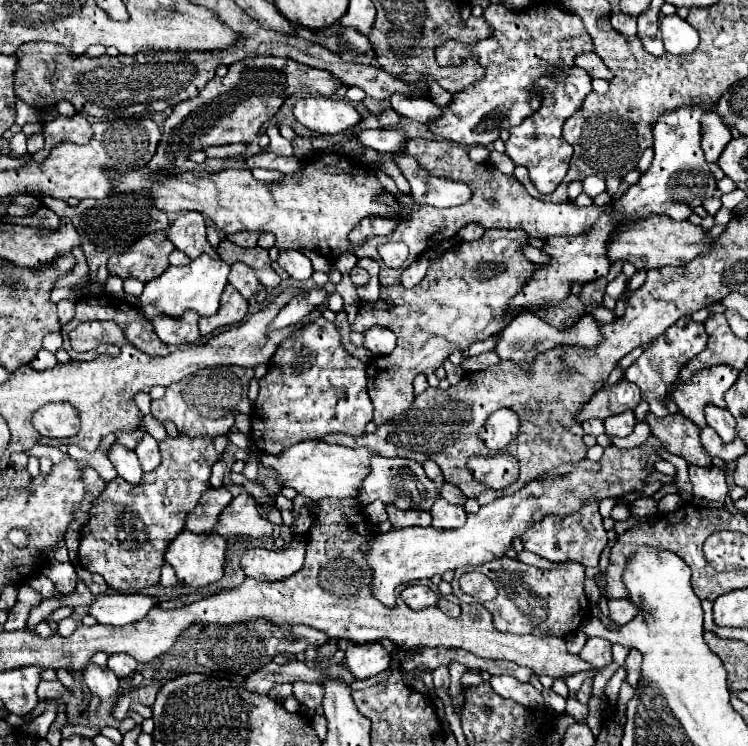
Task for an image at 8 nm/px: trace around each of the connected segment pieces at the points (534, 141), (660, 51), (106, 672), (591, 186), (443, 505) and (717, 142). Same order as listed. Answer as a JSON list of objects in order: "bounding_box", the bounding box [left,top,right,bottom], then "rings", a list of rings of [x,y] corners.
[{"bounding_box":[506,67,592,195],"rings":[[[560,67],[554,75],[546,75],[538,79],[532,93],[542,97],[540,109],[528,119],[524,119],[524,123],[510,129],[510,137],[506,141],[506,155],[516,165],[528,167],[530,175],[534,177],[534,187],[542,195],[552,193],[568,171],[574,149],[564,141],[562,125],[584,103],[586,95],[592,91],[590,83],[592,83],[592,77],[580,67]]]},{"bounding_box":[641,36,665,57],"rings":[[[644,36],[641,38],[641,41],[644,48],[654,56],[659,57],[665,53],[663,42],[659,37],[649,38],[648,36]]]},{"bounding_box":[82,663,118,701],"rings":[[[86,663],[82,669],[82,677],[88,685],[88,689],[98,695],[102,701],[108,697],[114,697],[118,693],[118,677],[108,667],[100,667],[96,663]]]},{"bounding_box":[584,177,606,197],"rings":[[[588,177],[584,179],[584,193],[588,197],[596,197],[598,193],[602,193],[606,187],[604,187],[604,181],[602,179],[596,179],[596,177]]]},{"bounding_box":[430,499,466,529],"rings":[[[438,499],[432,505],[430,515],[432,515],[432,527],[436,527],[436,529],[458,529],[466,523],[464,507],[450,505],[444,499]]]},{"bounding_box":[700,109,732,163],"rings":[[[710,109],[708,113],[704,113],[700,125],[702,125],[702,151],[706,155],[706,161],[716,163],[720,153],[732,139],[730,129],[724,123],[724,119],[716,113],[716,109]]]}]

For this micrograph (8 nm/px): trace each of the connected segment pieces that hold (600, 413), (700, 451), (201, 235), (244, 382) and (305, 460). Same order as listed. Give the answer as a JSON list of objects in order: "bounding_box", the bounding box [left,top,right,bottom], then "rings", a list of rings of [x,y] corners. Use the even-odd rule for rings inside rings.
[{"bounding_box":[576,379,640,421],"rings":[[[622,379],[620,383],[600,389],[576,415],[576,421],[586,421],[586,419],[606,419],[610,415],[624,413],[628,409],[634,409],[640,403],[640,391],[634,383],[628,383]]]},{"bounding_box":[646,413,712,467],"rings":[[[648,413],[646,423],[652,427],[656,439],[664,443],[662,447],[666,451],[684,457],[690,465],[700,465],[700,467],[712,465],[710,455],[700,445],[700,429],[682,413],[668,415],[664,419],[656,419],[652,413]]]},{"bounding_box":[168,213,218,259],"rings":[[[180,213],[168,229],[168,239],[190,259],[200,257],[202,253],[218,259],[216,249],[206,239],[206,223],[200,213]]]},{"bounding_box":[152,367,254,437],"rings":[[[216,367],[188,375],[180,383],[166,387],[166,395],[162,399],[152,401],[152,415],[162,423],[172,419],[178,431],[190,437],[226,435],[234,425],[236,409],[240,413],[252,411],[252,403],[248,399],[248,383],[252,377],[254,369],[250,367]]]},{"bounding_box":[262,439,374,501],"rings":[[[308,439],[288,447],[280,455],[262,454],[262,465],[278,473],[282,487],[292,487],[300,495],[320,501],[326,497],[356,497],[356,489],[364,481],[364,475],[368,475],[368,459],[372,455],[374,451],[368,449],[348,449],[344,445]]]}]

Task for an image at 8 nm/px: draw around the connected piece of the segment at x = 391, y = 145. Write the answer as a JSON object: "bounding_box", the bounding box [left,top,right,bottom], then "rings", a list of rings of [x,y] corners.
{"bounding_box":[356,129,406,153],"rings":[[[366,129],[358,131],[356,139],[362,149],[374,149],[378,153],[396,153],[406,145],[404,133],[398,129]]]}

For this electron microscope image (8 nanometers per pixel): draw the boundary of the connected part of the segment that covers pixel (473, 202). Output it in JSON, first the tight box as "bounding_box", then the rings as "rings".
{"bounding_box":[354,139,610,265],"rings":[[[410,139],[406,153],[416,157],[424,169],[428,169],[432,175],[462,181],[472,189],[470,201],[466,201],[460,207],[450,209],[436,209],[436,207],[420,207],[418,211],[402,209],[402,215],[408,215],[408,219],[398,219],[398,227],[388,237],[372,237],[368,239],[358,251],[354,251],[358,257],[370,257],[380,263],[380,255],[376,255],[378,245],[386,241],[402,241],[410,249],[410,259],[406,259],[406,265],[410,265],[418,255],[428,248],[428,241],[434,241],[434,245],[454,237],[458,229],[462,229],[468,223],[480,223],[486,229],[524,229],[532,237],[546,239],[548,235],[580,235],[592,227],[592,223],[602,215],[610,211],[610,205],[604,207],[574,207],[574,203],[546,203],[540,199],[534,199],[528,195],[524,185],[516,177],[508,177],[500,173],[490,163],[474,163],[468,157],[468,151],[460,145],[448,143],[448,141],[434,141],[434,139]]]}

